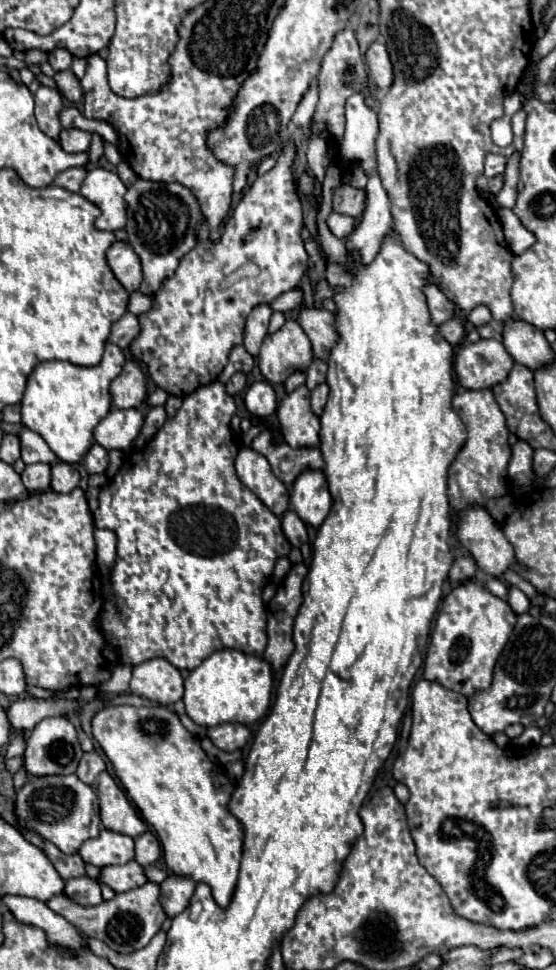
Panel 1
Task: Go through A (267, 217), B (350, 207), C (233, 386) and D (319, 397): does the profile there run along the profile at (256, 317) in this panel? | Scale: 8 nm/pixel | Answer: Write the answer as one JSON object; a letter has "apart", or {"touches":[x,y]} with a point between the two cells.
{"A":{"touches":[246,318]},"B":"apart","C":"apart","D":"apart"}

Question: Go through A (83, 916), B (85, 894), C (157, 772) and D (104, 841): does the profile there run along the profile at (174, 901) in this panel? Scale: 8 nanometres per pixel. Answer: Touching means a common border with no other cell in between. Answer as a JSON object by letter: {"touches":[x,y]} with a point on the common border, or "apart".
{"A":{"touches":[161,903]},"B":"apart","C":{"touches":[184,876]},"D":"apart"}

